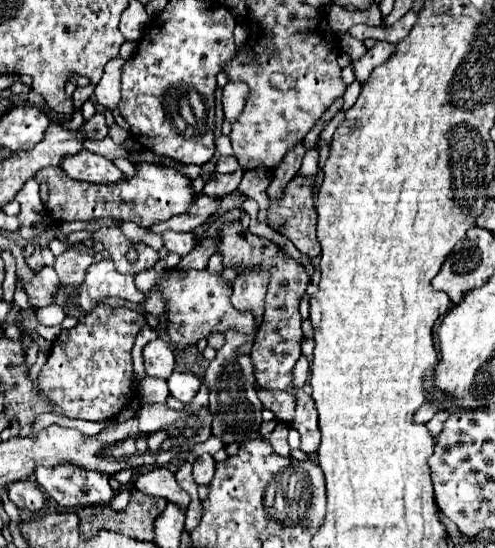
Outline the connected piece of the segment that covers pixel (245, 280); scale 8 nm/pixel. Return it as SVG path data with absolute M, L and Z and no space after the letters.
M245 271L237 275L237 281L233 283L231 303L237 311L255 313L255 327L261 325L267 283L269 283L269 275L263 271Z

